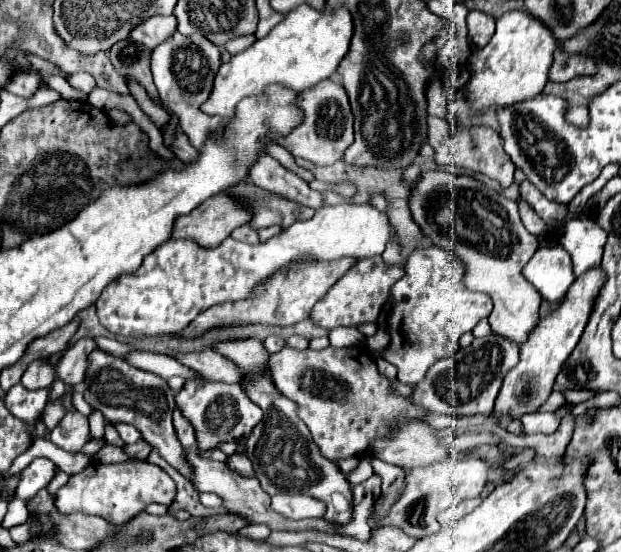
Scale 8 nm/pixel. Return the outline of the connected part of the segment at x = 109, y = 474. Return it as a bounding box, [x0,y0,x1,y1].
[56,462,176,524]

